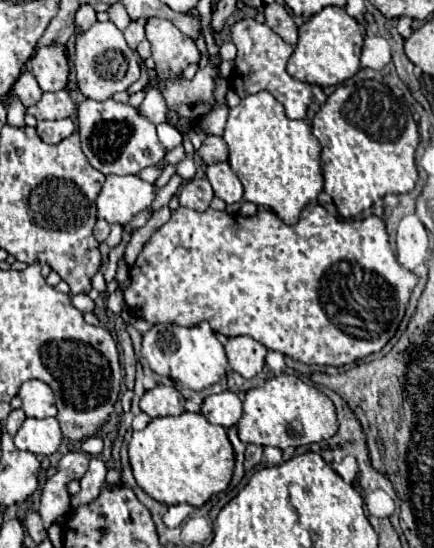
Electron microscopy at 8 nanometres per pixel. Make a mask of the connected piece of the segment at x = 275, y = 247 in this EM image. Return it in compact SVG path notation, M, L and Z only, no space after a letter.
M306 205L300 215L300 221L296 225L286 225L276 213L272 213L270 209L264 209L264 207L260 207L260 211L254 217L228 215L226 211L216 211L216 209L198 213L198 211L188 211L186 207L180 207L178 211L172 213L170 221L166 225L162 225L150 237L150 241L144 245L142 253L138 255L136 263L130 269L130 277L132 277L132 285L124 291L126 307L136 317L142 317L142 319L150 321L152 325L154 323L176 323L176 325L184 325L184 327L194 327L202 321L208 321L216 333L222 333L226 337L250 335L256 341L260 341L264 347L268 347L272 351L280 351L282 355L288 355L294 361L308 363L308 365L310 363L332 365L332 367L342 367L342 365L354 363L370 353L380 351L394 337L394 333L404 317L404 309L410 299L410 293L414 291L416 281L418 281L414 273L400 267L400 263L396 261L396 257L390 249L390 243L388 243L388 233L386 233L384 221L380 217L370 215L366 219L340 219L340 217L330 215L322 205Z

